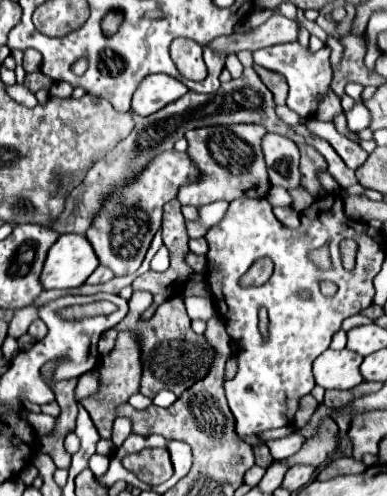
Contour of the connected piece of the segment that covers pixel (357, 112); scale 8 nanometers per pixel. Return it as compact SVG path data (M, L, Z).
M355 103L347 113L345 113L345 117L347 117L347 127L351 129L351 131L361 131L361 129L365 129L365 127L369 127L369 111L367 111L367 107L365 105L361 105L361 103Z

